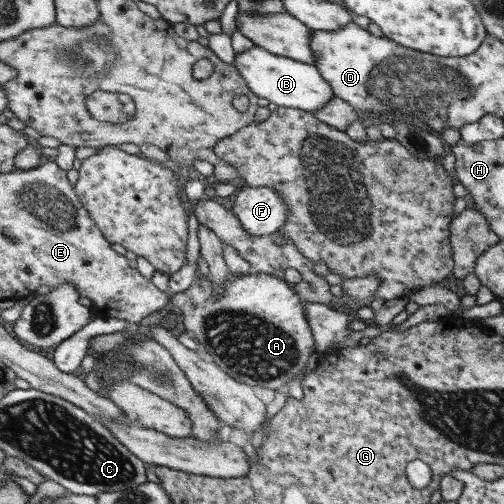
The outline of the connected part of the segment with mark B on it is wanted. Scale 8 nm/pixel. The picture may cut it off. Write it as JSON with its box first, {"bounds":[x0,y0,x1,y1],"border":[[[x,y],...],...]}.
{"bounds":[233,46,334,112],"border":[[[257,46],[234,54],[233,67],[239,72],[241,79],[245,79],[245,85],[254,96],[267,99],[278,107],[311,112],[323,108],[334,98],[328,82],[321,77],[315,65],[291,60],[285,56],[275,56]]]}

